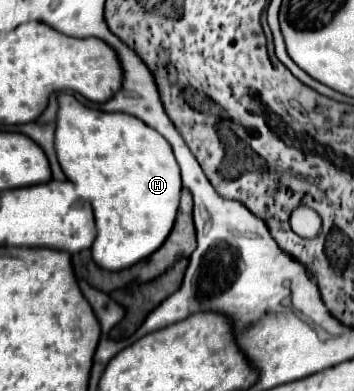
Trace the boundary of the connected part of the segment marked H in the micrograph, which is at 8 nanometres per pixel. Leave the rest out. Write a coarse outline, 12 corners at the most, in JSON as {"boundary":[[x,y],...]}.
{"boundary":[[61,94],[55,154],[109,272],[173,228],[181,173],[135,116]]}

